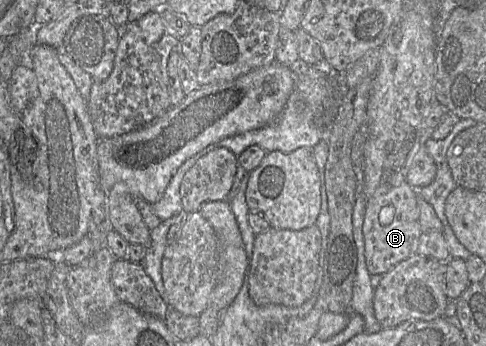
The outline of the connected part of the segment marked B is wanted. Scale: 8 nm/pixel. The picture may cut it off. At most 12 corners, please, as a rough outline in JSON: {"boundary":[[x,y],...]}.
{"boundary":[[406,181],[366,202],[367,270],[417,253],[418,191]]}

